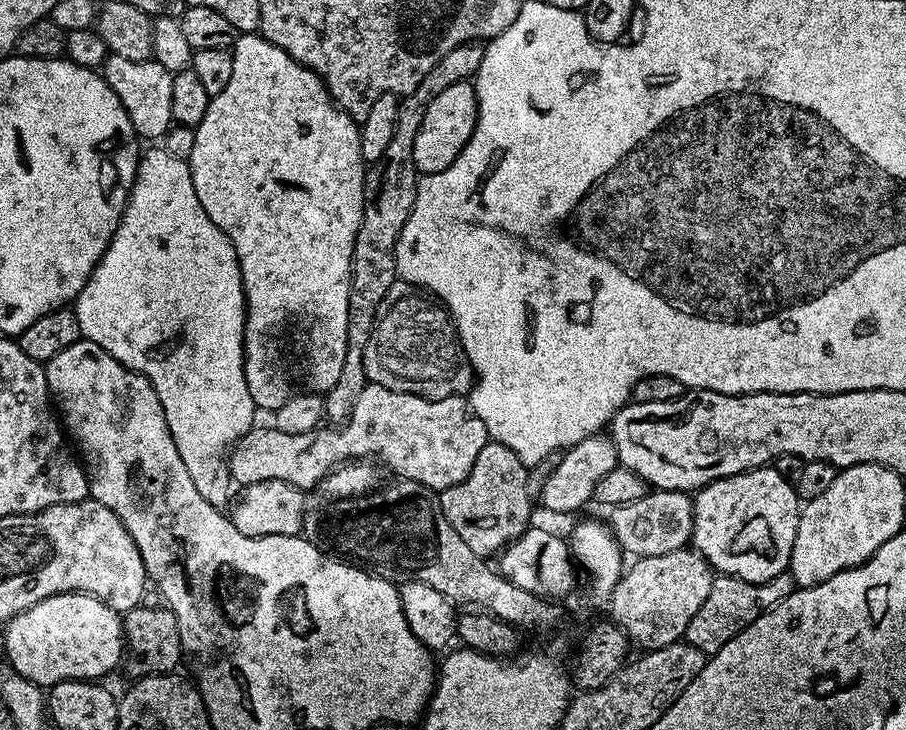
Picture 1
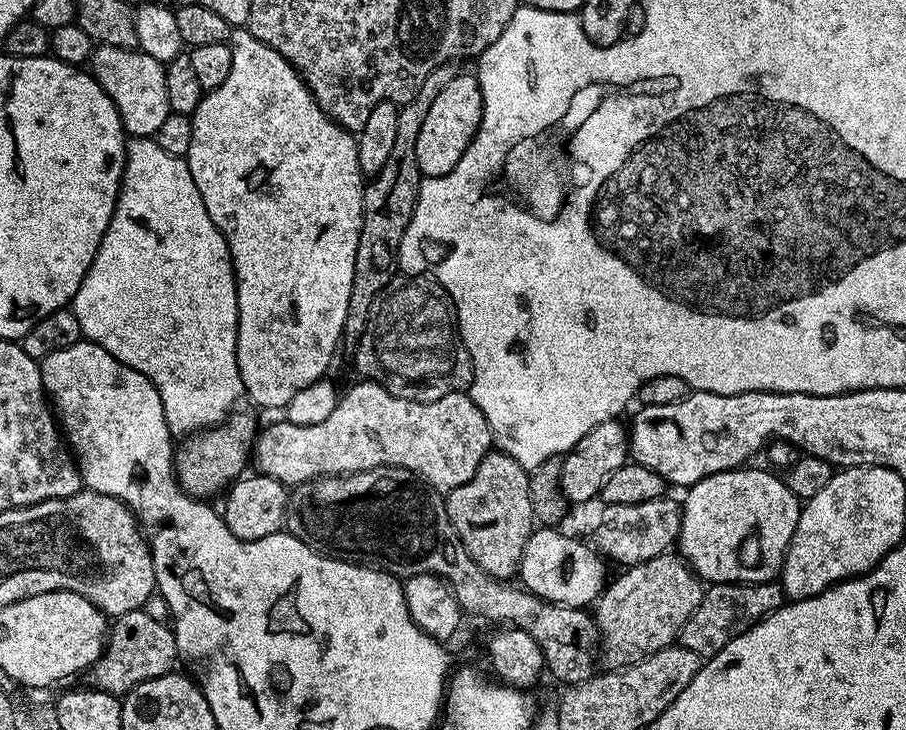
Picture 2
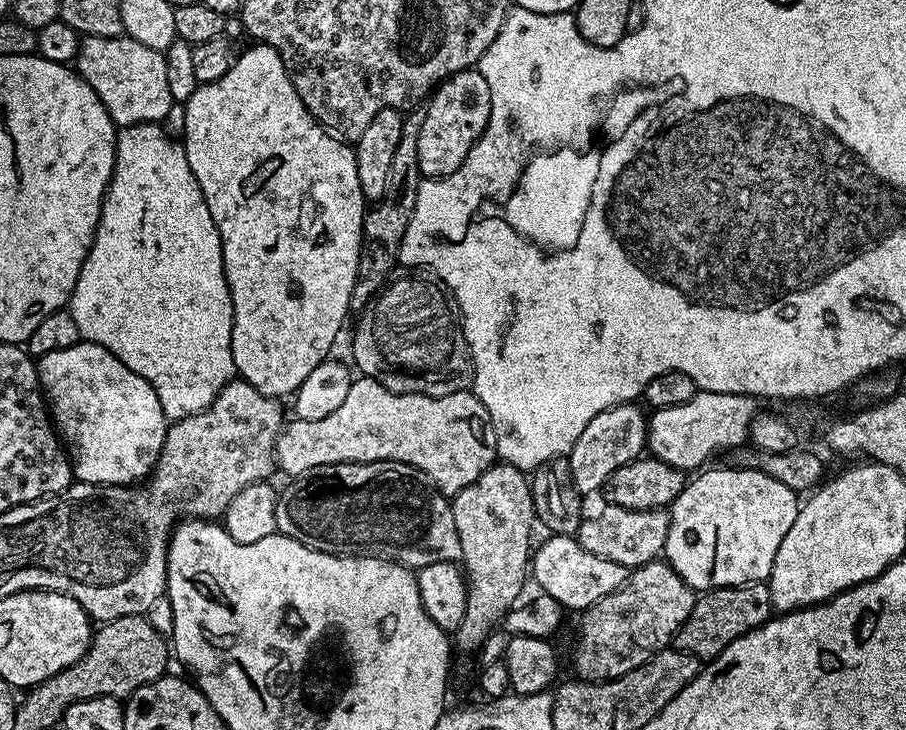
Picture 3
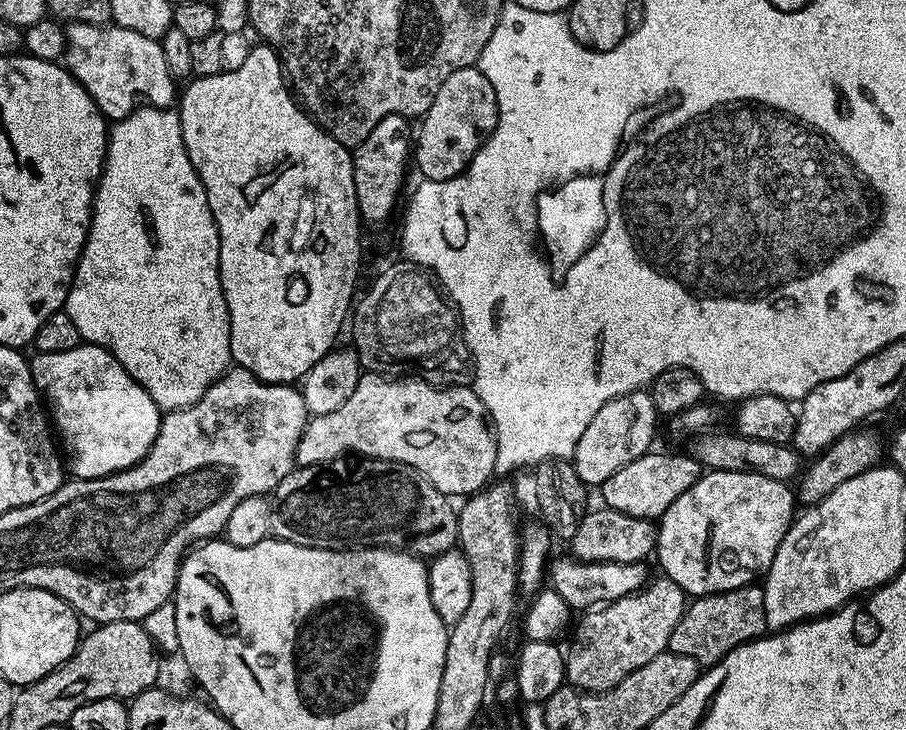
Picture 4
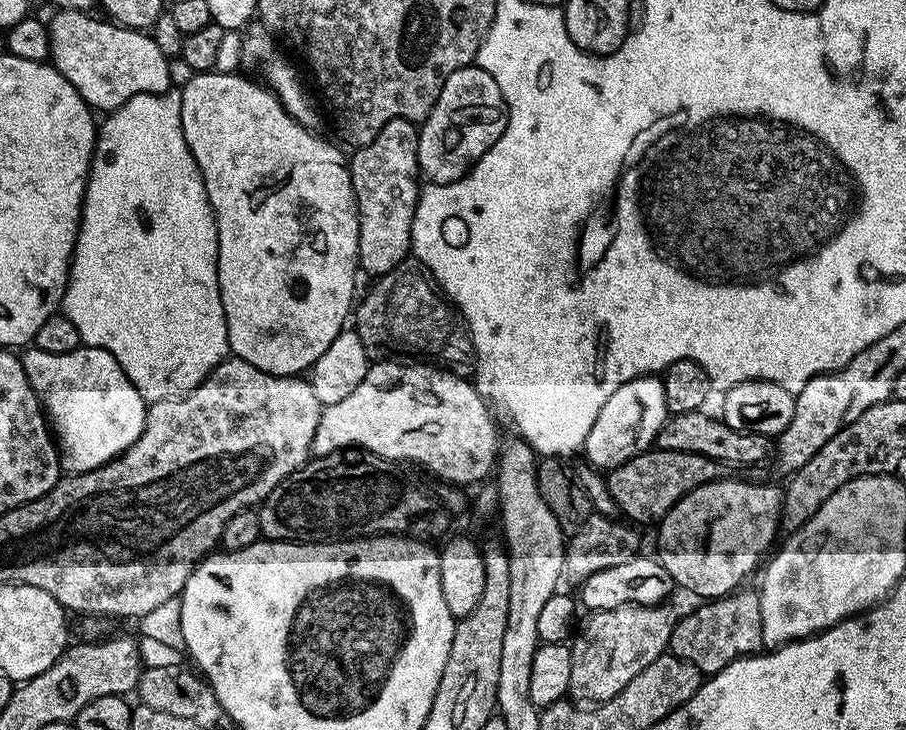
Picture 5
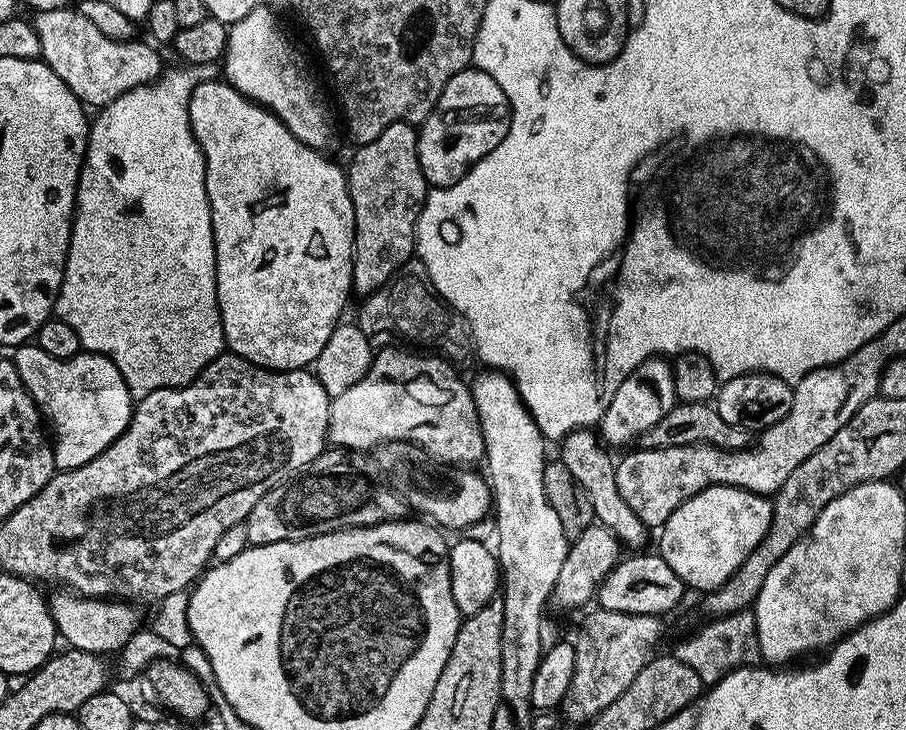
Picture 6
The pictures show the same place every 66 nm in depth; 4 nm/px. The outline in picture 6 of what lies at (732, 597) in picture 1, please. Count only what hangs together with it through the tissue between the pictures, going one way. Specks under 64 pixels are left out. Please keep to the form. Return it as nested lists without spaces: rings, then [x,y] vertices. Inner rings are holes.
[[[755,611],[734,612],[717,616],[707,622],[709,624],[702,625],[693,636],[686,637],[677,648],[674,648],[674,655],[682,662],[686,662],[686,666],[690,666],[694,674],[698,674],[701,685],[714,685],[722,678],[726,678],[726,674],[730,674],[734,669],[757,663],[760,647],[756,634]]]

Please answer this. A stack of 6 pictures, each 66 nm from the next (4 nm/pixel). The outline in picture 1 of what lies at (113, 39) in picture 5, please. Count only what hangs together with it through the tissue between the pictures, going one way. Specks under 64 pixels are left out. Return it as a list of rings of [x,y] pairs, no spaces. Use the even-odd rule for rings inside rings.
[[[109,55],[102,65],[104,81],[118,94],[118,102],[126,110],[130,122],[134,126],[137,137],[141,141],[156,142],[159,136],[168,132],[168,127],[173,127],[174,121],[170,114],[170,102],[172,101],[172,73],[166,70],[155,58],[146,61],[131,61]]]

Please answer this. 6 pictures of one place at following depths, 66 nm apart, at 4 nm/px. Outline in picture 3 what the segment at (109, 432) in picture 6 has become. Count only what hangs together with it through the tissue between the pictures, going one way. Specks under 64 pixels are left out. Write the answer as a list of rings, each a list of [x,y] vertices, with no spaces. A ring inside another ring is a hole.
[[[87,342],[70,346],[70,350],[54,350],[54,354],[39,357],[36,372],[40,375],[40,391],[44,393],[54,427],[74,465],[77,481],[132,486],[152,475],[169,421],[158,402],[158,394],[146,378],[134,374],[134,370],[110,354],[110,350]]]

